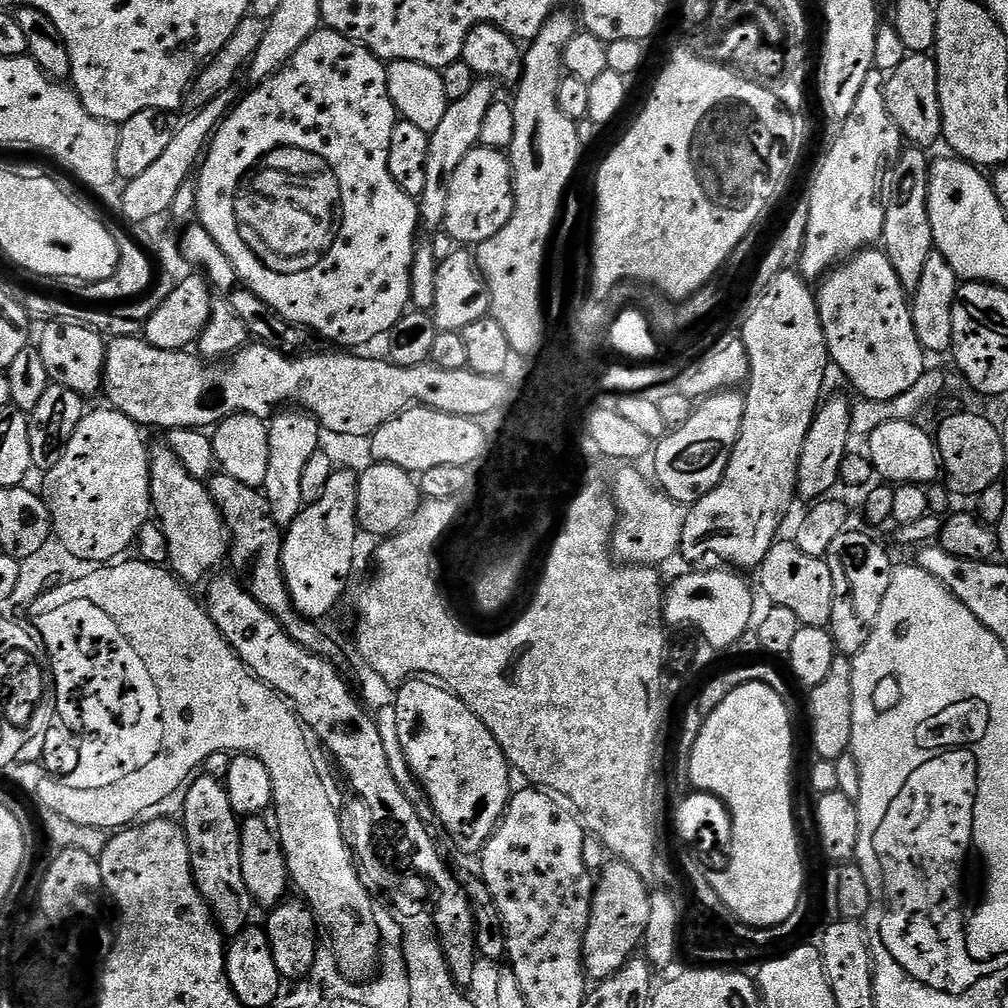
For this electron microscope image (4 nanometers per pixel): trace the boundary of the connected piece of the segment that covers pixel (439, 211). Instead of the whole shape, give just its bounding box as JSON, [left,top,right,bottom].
[418,78,498,230]

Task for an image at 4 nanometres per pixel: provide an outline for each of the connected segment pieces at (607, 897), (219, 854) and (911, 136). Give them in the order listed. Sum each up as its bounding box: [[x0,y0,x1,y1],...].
[[584,862,650,982],[182,775,254,937],[884,52,944,146]]

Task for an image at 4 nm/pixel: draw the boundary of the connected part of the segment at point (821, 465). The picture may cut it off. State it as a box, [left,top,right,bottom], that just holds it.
[798,397,853,502]

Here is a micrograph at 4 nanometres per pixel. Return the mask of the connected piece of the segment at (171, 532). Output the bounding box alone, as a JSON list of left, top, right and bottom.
[150,446,230,585]

